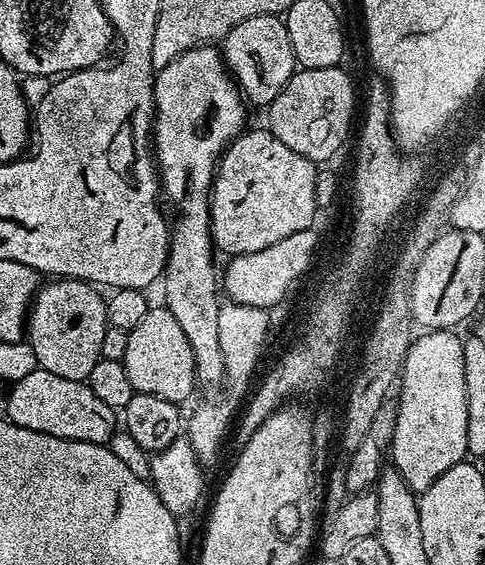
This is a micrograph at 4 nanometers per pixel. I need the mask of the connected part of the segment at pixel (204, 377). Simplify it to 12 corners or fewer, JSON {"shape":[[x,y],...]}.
{"shape":[[210,44],[155,74],[179,212],[161,286],[200,386],[224,372],[211,184],[245,98]]}

